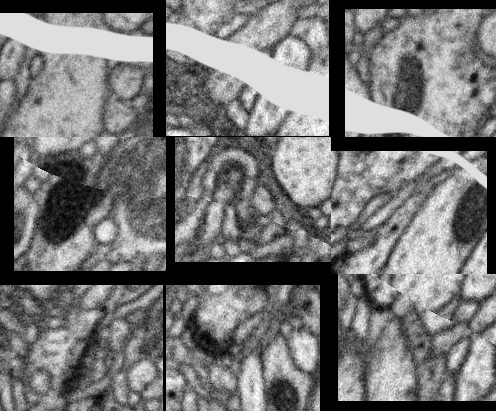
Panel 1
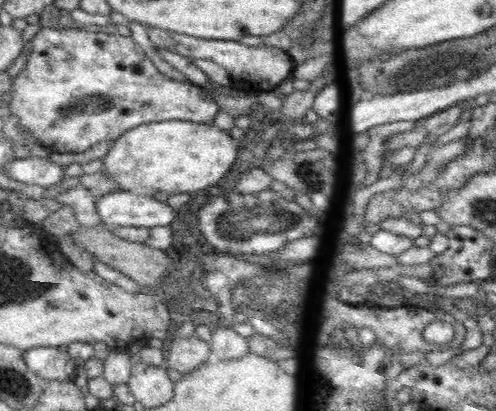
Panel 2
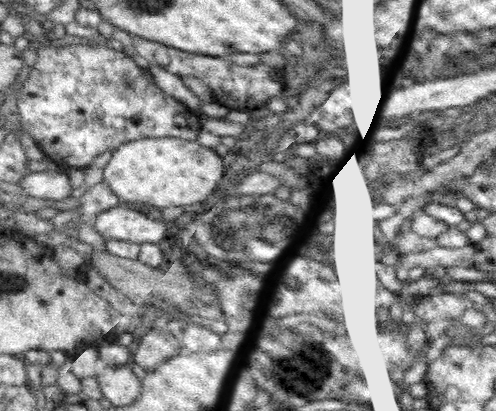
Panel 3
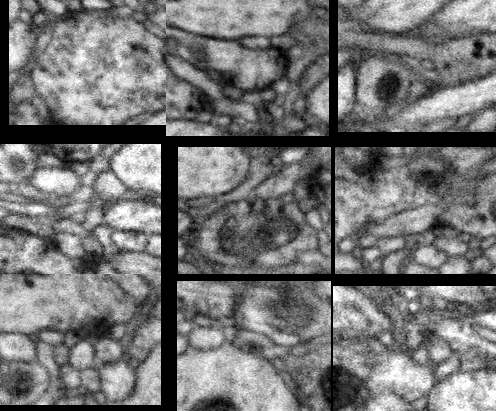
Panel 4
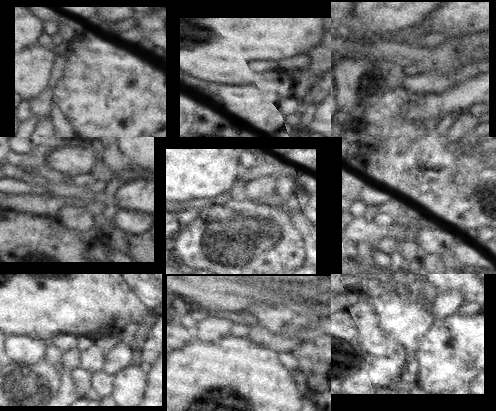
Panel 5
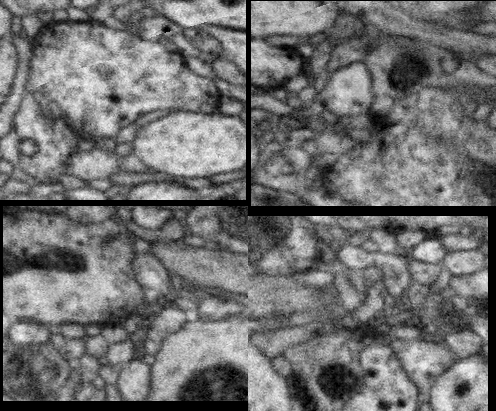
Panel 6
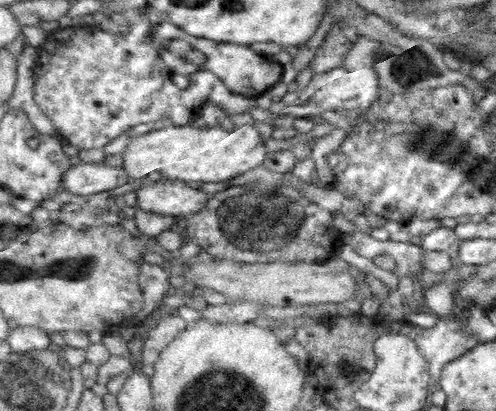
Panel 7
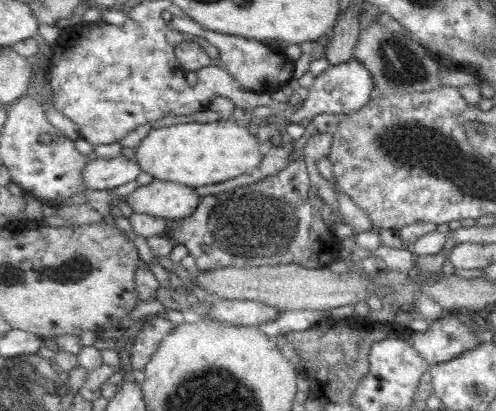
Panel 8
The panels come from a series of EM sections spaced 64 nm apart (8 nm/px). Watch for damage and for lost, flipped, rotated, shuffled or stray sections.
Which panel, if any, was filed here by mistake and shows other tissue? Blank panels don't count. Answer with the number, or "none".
none

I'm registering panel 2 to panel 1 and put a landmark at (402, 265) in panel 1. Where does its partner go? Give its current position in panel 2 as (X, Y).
(216, 25)

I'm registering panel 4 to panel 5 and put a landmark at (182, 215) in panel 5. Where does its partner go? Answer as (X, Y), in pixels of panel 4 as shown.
(199, 211)

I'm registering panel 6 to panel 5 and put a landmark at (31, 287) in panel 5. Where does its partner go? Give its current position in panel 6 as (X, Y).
(35, 277)

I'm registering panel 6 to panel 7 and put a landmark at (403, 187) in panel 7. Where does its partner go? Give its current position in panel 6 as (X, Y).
(404, 189)

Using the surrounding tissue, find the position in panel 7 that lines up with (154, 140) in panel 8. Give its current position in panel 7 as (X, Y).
(144, 145)

